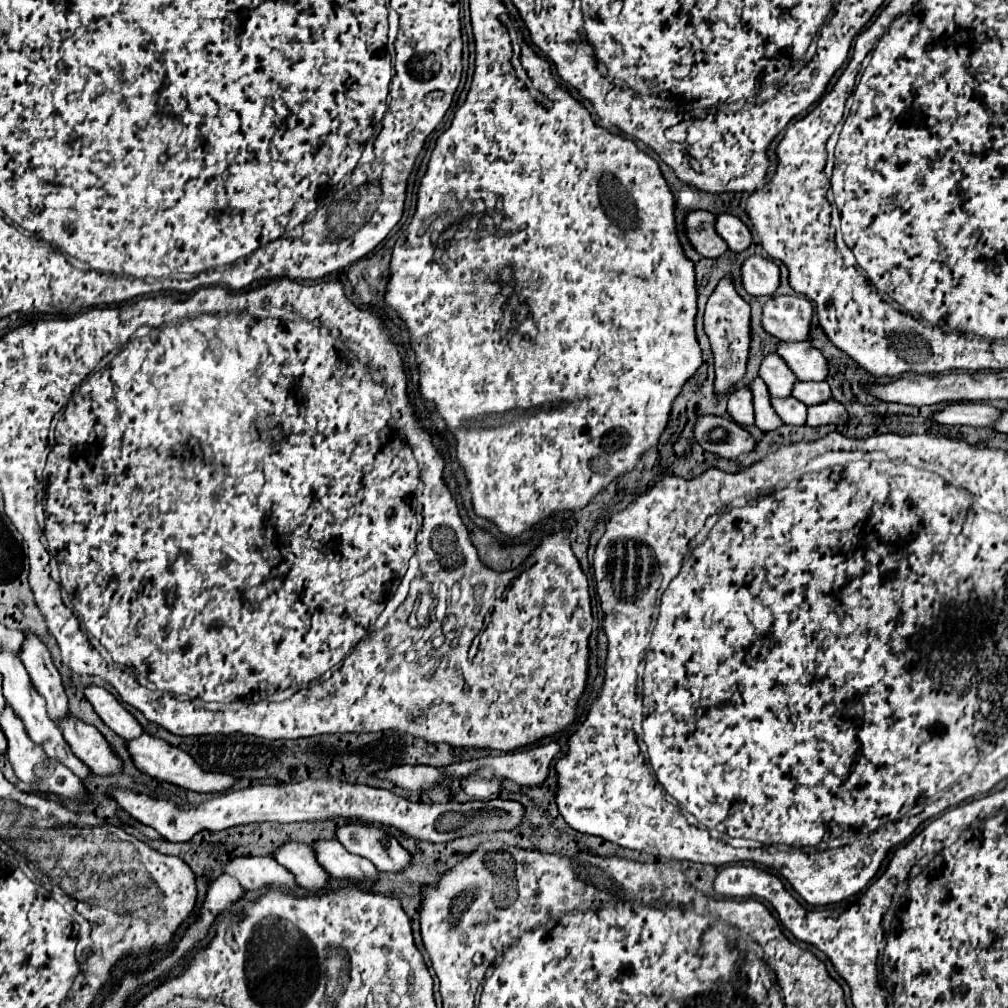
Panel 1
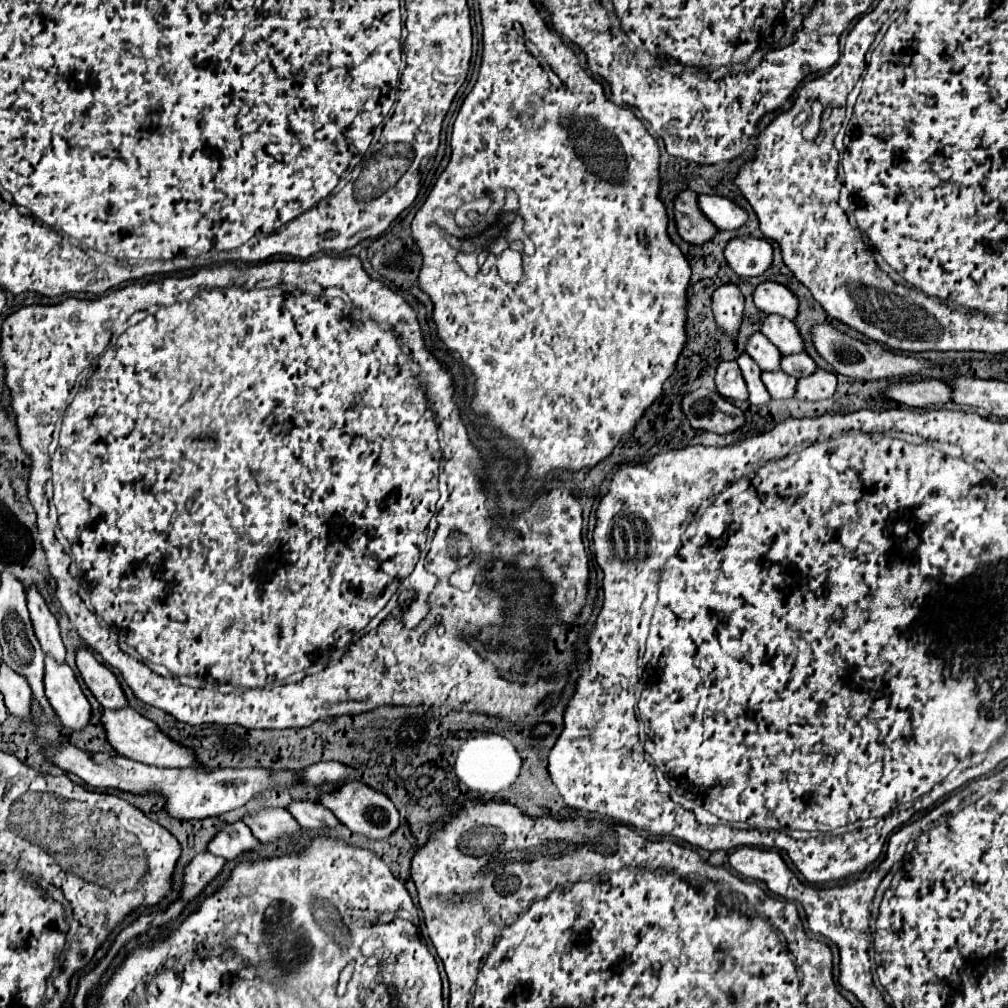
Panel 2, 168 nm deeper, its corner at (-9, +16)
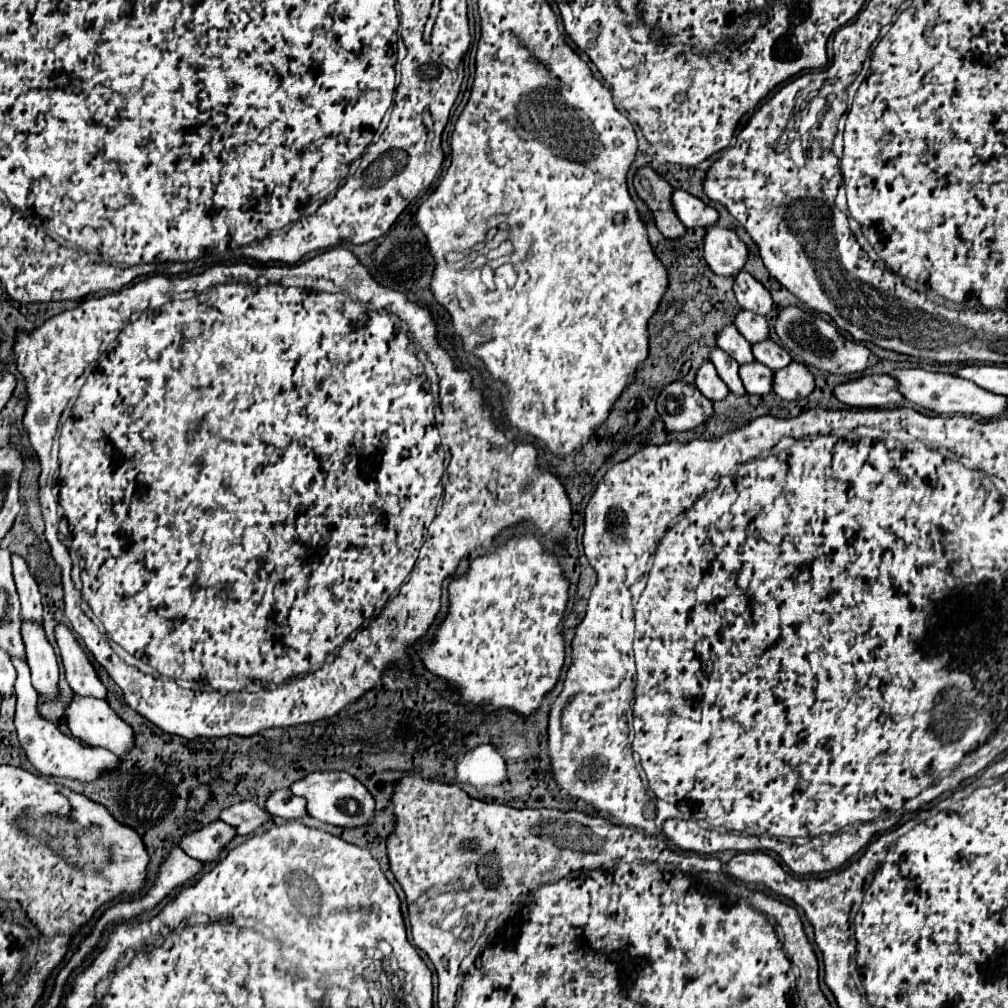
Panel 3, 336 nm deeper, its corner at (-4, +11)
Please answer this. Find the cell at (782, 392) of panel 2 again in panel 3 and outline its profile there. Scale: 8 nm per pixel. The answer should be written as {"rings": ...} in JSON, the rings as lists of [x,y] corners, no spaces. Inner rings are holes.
{"rings":[[[757,361],[739,365],[739,377],[743,381],[743,387],[747,393],[753,393],[753,395],[771,393],[771,373],[773,373],[771,369],[767,369],[765,365],[759,365]]]}

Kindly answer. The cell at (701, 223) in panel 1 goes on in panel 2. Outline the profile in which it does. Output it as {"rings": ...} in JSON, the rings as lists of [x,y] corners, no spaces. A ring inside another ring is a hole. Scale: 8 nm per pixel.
{"rings":[[[684,190],[674,200],[674,218],[678,230],[686,242],[704,244],[716,234],[716,226],[702,214],[698,206],[698,194],[692,190]]]}

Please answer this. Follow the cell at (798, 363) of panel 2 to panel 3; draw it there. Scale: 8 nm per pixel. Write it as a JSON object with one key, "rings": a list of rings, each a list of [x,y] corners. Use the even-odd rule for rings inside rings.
{"rings":[[[771,339],[769,341],[753,343],[751,349],[753,349],[755,361],[761,361],[763,365],[767,365],[773,371],[775,369],[783,369],[783,365],[791,363],[791,355],[783,347],[779,347],[777,343],[773,343]]]}

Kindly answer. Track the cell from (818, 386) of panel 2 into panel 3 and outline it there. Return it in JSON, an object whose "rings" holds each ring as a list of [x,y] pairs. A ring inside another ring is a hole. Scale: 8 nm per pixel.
{"rings":[[[791,361],[787,367],[773,373],[773,391],[785,401],[805,399],[815,387],[813,375],[803,363]]]}

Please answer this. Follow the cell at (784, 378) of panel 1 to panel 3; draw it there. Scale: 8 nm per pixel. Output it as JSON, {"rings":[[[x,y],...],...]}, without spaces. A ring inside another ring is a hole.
{"rings":[[[725,325],[717,333],[717,347],[729,353],[737,363],[753,361],[751,357],[751,343],[735,329],[735,325]]]}

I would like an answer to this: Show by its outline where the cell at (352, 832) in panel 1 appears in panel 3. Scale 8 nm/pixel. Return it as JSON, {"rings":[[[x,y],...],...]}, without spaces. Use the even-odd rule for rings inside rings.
{"rings":[[[315,771],[297,779],[291,787],[293,795],[305,797],[307,813],[319,821],[337,825],[337,827],[361,827],[373,821],[375,799],[363,783],[343,771]]]}

